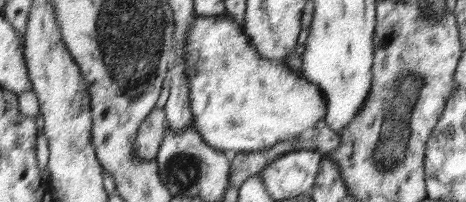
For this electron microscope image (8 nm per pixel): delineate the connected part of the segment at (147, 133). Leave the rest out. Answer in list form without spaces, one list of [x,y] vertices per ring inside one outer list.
[[[154,109],[143,121],[135,136],[134,156],[140,162],[155,160],[166,127],[163,109]]]

